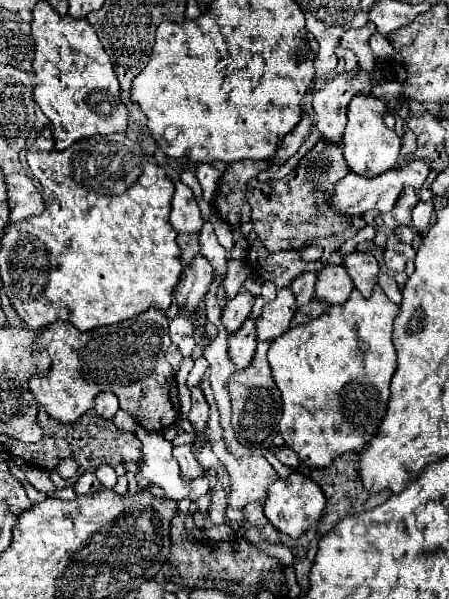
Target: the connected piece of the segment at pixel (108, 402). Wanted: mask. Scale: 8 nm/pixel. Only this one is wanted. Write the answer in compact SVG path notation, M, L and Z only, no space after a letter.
M112 392L98 394L96 400L94 400L94 410L96 410L96 414L100 414L100 418L112 420L116 416L116 412L118 412L118 400L116 400L116 396Z

